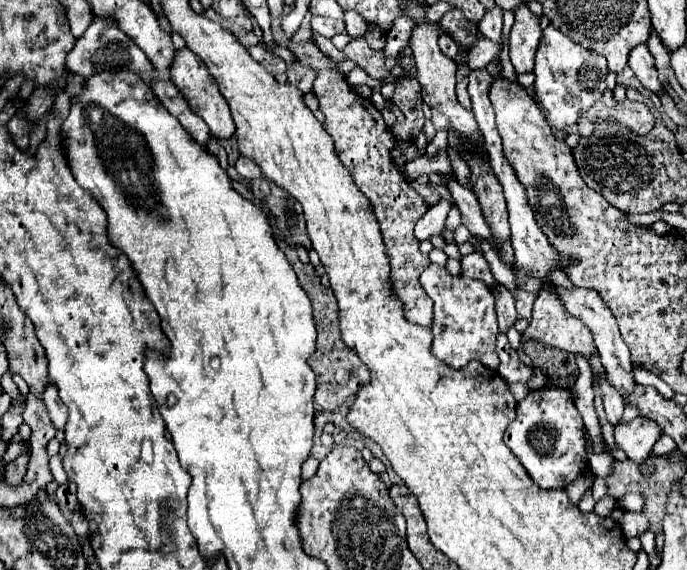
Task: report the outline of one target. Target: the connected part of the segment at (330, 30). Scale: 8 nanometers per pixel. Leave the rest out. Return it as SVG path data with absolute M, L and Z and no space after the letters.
M312 16L312 30L326 36L326 38L332 38L334 34L338 32L344 32L344 20L332 20L332 18L322 18L322 16Z

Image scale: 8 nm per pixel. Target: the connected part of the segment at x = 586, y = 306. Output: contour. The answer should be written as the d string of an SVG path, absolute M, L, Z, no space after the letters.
M558 288L558 294L562 296L564 304L566 304L566 310L574 316L578 316L592 332L594 336L594 344L600 352L600 358L602 358L602 366L608 374L608 380L610 384L614 384L614 388L620 390L620 394L624 396L626 392L630 392L630 388L634 386L634 378L632 378L632 362L630 362L630 352L624 344L624 340L620 338L620 330L618 330L618 324L616 324L616 318L612 314L612 310L604 304L602 296L598 292L594 292L592 288L572 288L572 290L566 290L566 288Z

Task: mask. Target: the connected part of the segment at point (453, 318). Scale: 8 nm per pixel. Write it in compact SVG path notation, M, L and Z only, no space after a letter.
M430 264L420 276L422 288L434 300L434 322L432 322L432 354L448 364L450 368L462 368L470 360L478 360L487 368L498 368L500 360L496 354L498 321L494 296L482 280L452 276L446 266Z

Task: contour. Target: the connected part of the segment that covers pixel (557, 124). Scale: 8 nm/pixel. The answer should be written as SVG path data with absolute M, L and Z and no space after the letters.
M548 26L542 30L542 40L536 52L536 66L534 66L534 90L540 106L546 110L546 122L556 128L564 130L578 122L580 114L592 108L606 90L606 58L584 50L580 44L572 42L564 36L558 28Z

